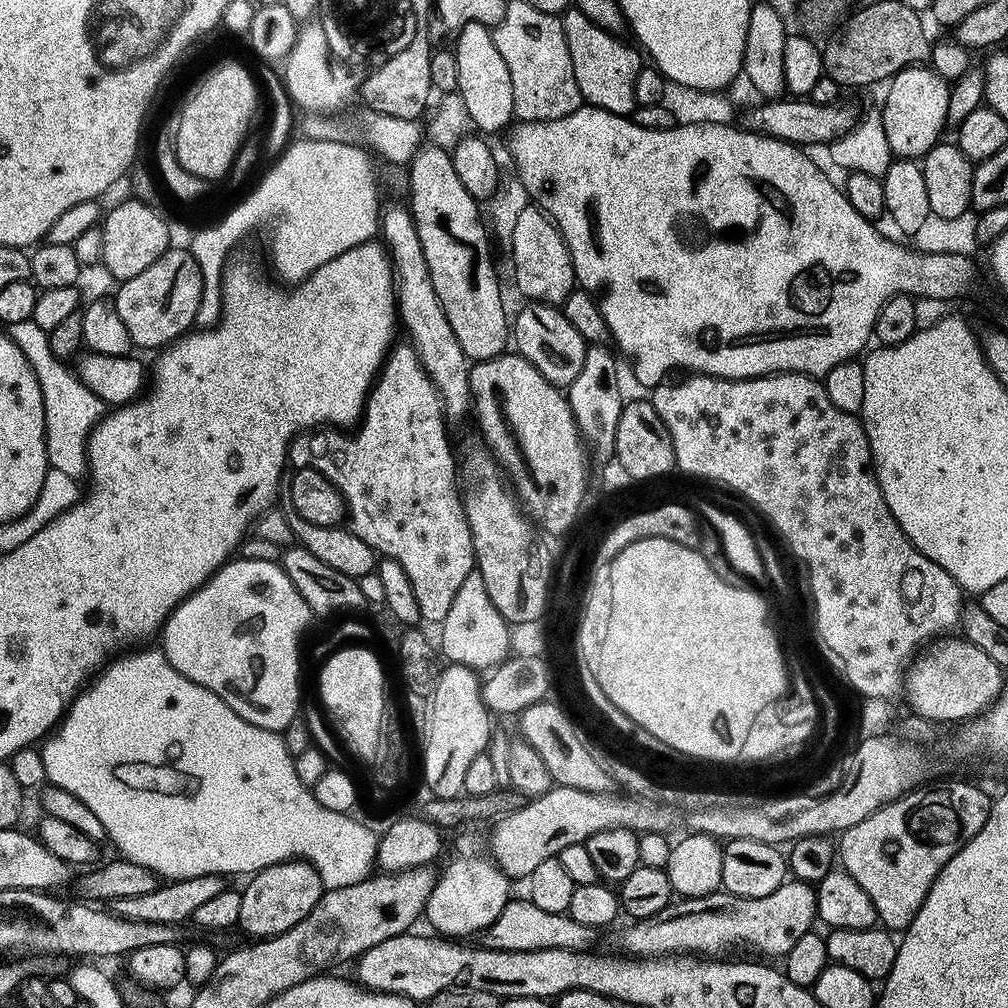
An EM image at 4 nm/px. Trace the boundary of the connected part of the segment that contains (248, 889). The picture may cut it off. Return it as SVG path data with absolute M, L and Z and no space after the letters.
M287 860L255 873L252 880L242 888L242 914L238 925L239 931L244 931L248 938L257 941L278 936L298 922L306 918L325 894L322 878L318 878L318 870L307 860Z

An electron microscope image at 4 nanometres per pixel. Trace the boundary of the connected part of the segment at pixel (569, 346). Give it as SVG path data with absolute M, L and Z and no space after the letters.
M528 302L523 306L525 308L514 316L510 324L510 336L514 341L515 351L552 384L572 384L574 378L578 378L578 370L582 370L582 362L588 349L582 334L578 334L578 330L574 330L573 324L566 319L563 307L535 302Z

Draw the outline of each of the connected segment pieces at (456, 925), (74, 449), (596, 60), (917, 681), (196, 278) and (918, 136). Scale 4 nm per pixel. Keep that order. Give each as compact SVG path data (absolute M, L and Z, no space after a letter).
M460 836L456 840L456 857L443 869L439 869L436 885L425 904L423 919L433 933L444 938L475 937L498 914L502 914L502 906L510 899L508 885L510 880L499 868L492 856L486 851L485 845L479 844L476 836Z
M32 319L26 322L14 322L7 325L6 331L9 338L18 346L18 350L22 350L22 354L26 354L26 358L38 378L38 386L42 390L42 406L46 414L46 454L49 465L63 470L73 478L80 478L80 475L83 477L88 470L88 436L104 419L106 405L100 401L98 394L94 394L94 390L90 390L90 386L86 386L80 381L79 376L63 359L55 356L48 341L49 332L42 330L42 326L38 326L38 322L34 322Z
M569 7L562 19L566 46L570 46L570 62L574 62L574 82L578 82L581 101L610 114L631 117L638 107L634 98L634 82L642 67L641 53L631 43L623 44L617 33L602 30L602 26L592 22L582 10Z
M937 638L927 645L912 662L906 677L908 704L919 719L948 724L951 720L967 722L986 711L1005 688L1005 669L989 658L967 638Z
M170 246L158 262L146 266L142 274L123 281L114 295L114 303L133 345L159 350L179 340L196 324L198 306L202 302L202 270L187 247Z
M909 66L887 81L888 93L884 96L881 120L886 130L886 139L893 157L922 158L935 144L941 143L940 131L948 124L948 103L950 102L950 84L943 80L931 66Z

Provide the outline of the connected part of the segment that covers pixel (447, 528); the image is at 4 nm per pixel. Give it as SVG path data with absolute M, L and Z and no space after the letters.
M408 342L399 344L397 343L389 351L384 366L380 369L372 385L371 392L368 393L364 415L359 421L358 427L352 430L357 430L357 432L352 432L347 436L344 433L347 431L341 430L339 427L324 426L319 430L313 431L311 435L301 434L289 446L288 459L293 469L297 470L307 466L320 471L326 479L332 482L344 499L347 508L347 527L354 534L358 534L358 538L362 538L362 542L366 542L366 546L373 548L381 557L398 562L398 566L402 566L402 570L406 570L406 574L410 577L410 586L414 586L414 598L418 598L421 621L427 622L429 620L434 626L440 626L446 618L446 614L449 613L450 606L453 605L454 596L461 589L462 582L465 582L467 576L476 568L476 551L472 545L470 526L464 513L464 502L458 487L458 456L455 451L452 453L452 444L448 441L448 429L450 428L445 419L444 404L436 393L434 382L428 377L428 372L422 366L416 349Z

